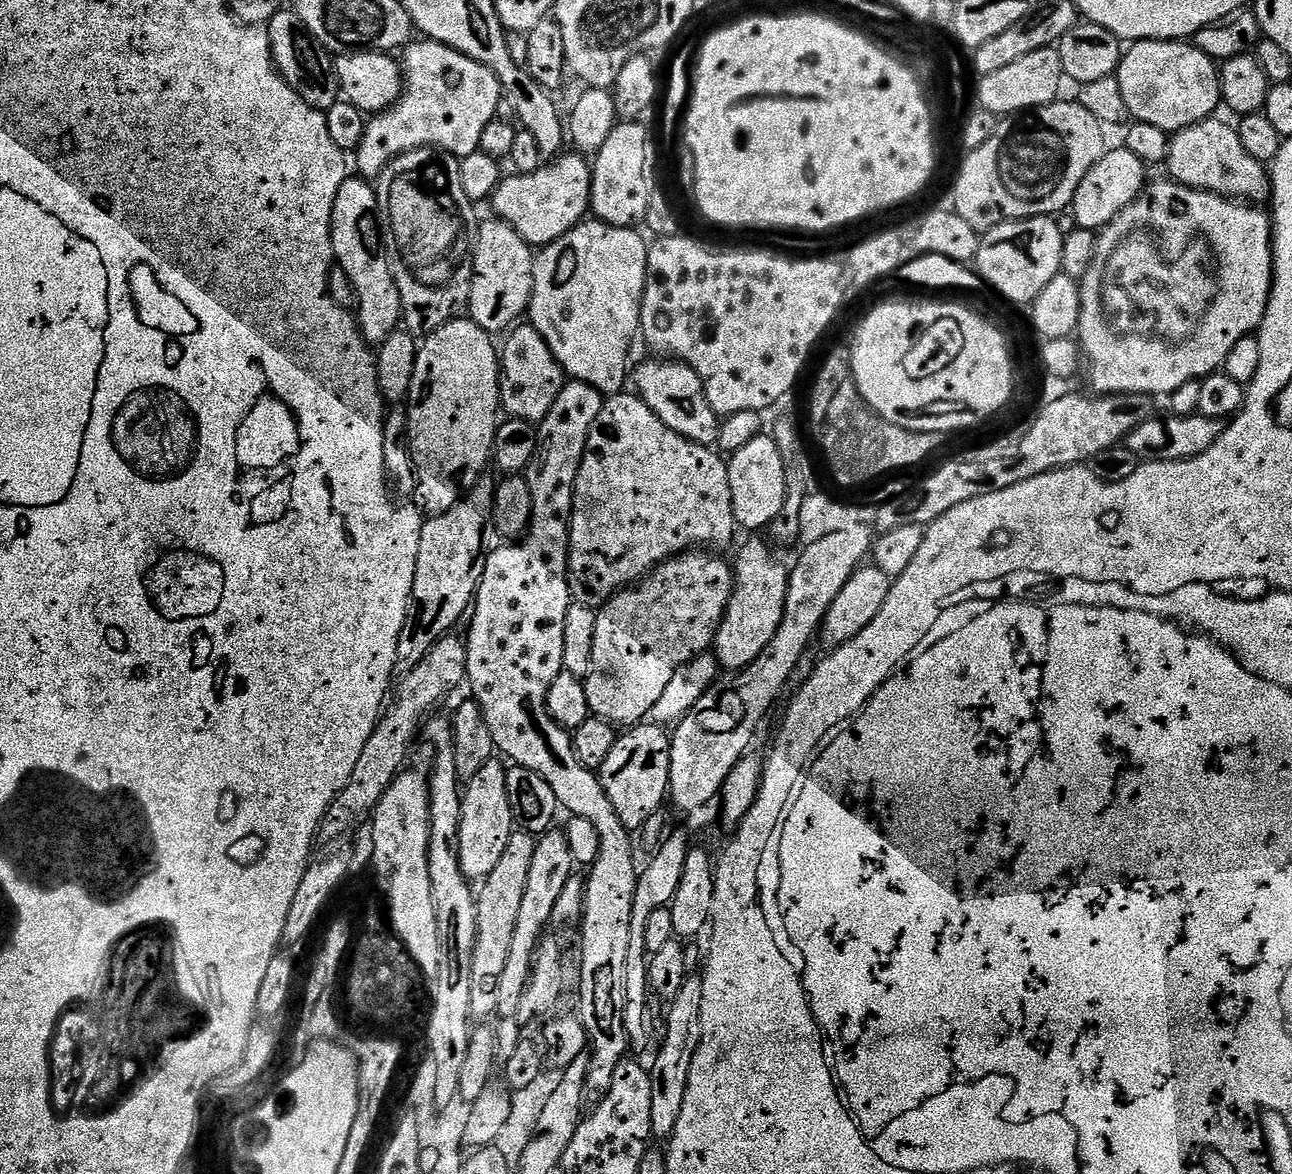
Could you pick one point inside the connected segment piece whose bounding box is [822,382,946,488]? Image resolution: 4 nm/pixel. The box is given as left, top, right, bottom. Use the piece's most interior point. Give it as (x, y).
(860, 445)

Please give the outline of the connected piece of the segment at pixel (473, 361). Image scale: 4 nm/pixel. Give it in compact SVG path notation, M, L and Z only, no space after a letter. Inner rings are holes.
M457 318L423 337L419 345L406 407L416 470L414 500L425 513L441 514L454 507L493 459L502 409L500 356L498 344L492 340L493 333L482 330L470 318Z

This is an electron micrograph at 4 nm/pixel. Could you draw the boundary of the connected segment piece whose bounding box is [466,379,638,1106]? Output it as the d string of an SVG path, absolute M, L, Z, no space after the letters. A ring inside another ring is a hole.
M569 379L564 385L562 394L558 394L558 402L554 402L554 406L550 406L550 414L546 414L546 418L540 421L538 425L540 441L536 447L536 453L534 454L532 463L529 464L526 473L526 479L530 486L530 494L534 498L532 525L528 527L526 535L519 542L505 543L503 546L498 547L496 551L489 554L485 573L482 574L480 584L477 586L475 601L470 608L472 625L468 628L468 636L466 635L466 647L468 649L468 675L466 677L466 684L467 687L472 687L472 692L470 692L471 699L475 700L478 706L482 706L482 712L486 714L486 722L490 726L490 734L494 734L497 753L501 757L509 756L512 759L511 763L513 765L521 768L529 768L538 774L542 774L542 778L546 778L546 782L550 782L550 790L554 790L561 809L565 813L568 811L567 815L569 817L577 816L578 818L587 818L588 821L594 822L594 826L598 830L598 858L590 866L589 872L592 873L586 876L584 910L582 919L578 924L578 929L580 928L580 1009L578 1009L578 1015L580 1021L584 1024L590 1045L590 1053L588 1054L590 1058L590 1070L586 1076L586 1086L584 1087L584 1103L588 1106L600 1104L602 1098L606 1098L606 1094L610 1094L610 1085L614 1082L614 1070L618 1070L618 1066L626 1059L630 1052L628 1035L626 1034L626 1014L624 1013L626 1010L626 981L624 981L624 976L626 974L626 950L630 950L630 914L634 910L634 890L636 889L638 864L636 868L636 852L632 849L633 833L626 826L622 826L618 814L614 814L614 806L610 806L610 798L606 798L606 790L600 784L599 775L593 769L587 768L578 758L573 733L569 729L563 728L548 713L548 695L550 694L550 686L554 682L554 678L558 678L558 674L564 671L562 626L566 626L566 610L574 603L572 591L568 585L568 547L570 546L572 507L574 506L576 479L578 478L578 470L582 466L582 458L586 450L586 442L590 438L590 430L594 426L594 422L598 418L604 402L605 397L600 394L595 386L588 385L580 380Z

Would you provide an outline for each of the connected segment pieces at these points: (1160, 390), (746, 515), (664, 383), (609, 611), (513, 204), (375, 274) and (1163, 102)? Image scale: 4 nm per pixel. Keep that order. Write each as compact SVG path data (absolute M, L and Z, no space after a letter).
M1163 178L1157 184L1149 183L1145 191L1140 193L1140 197L1136 199L1130 206L1123 208L1113 220L1110 221L1105 228L1099 229L1096 236L1096 249L1094 250L1094 258L1090 262L1090 266L1086 270L1084 276L1079 277L1080 285L1080 301L1082 302L1082 310L1080 311L1080 326L1078 329L1078 343L1082 349L1083 359L1086 361L1086 372L1088 368L1088 380L1092 383L1091 391L1102 396L1146 396L1149 398L1157 398L1156 396L1171 397L1174 390L1178 390L1178 386L1186 386L1186 382L1191 380L1201 381L1205 376L1212 375L1213 372L1219 372L1224 367L1226 357L1230 354L1230 350L1234 350L1234 345L1242 342L1242 338L1253 335L1259 329L1262 318L1266 314L1266 306L1270 302L1270 294L1272 293L1272 217L1267 211L1263 212L1263 207L1257 206L1252 202L1237 202L1229 200L1227 196L1219 196L1213 192L1203 192L1197 188L1187 188L1184 184L1177 184L1171 178Z
M761 434L754 438L754 442L742 446L742 450L731 453L727 466L737 525L744 530L752 524L757 524L761 530L767 529L778 518L787 498L786 472L773 437Z
M651 358L645 364L635 365L634 380L636 376L636 388L641 400L670 426L678 434L682 434L687 440L695 444L715 445L720 439L721 417L710 406L710 402L704 393L702 378L690 365L670 359Z
M689 550L657 564L639 586L616 593L596 613L594 626L594 662L592 673L584 680L589 713L613 726L635 726L647 721L654 702L662 698L666 685L682 666L703 656L713 647L716 631L728 609L734 587L731 563L711 556L708 550Z
M562 154L553 162L545 163L537 172L512 174L512 177L501 179L492 195L490 207L499 219L506 221L529 246L545 246L552 244L560 236L564 236L573 227L589 215L592 203L592 164L580 154Z
M356 174L349 175L348 179L342 182L342 186L338 186L338 198L334 198L332 254L338 267L346 270L346 278L350 278L356 291L360 333L364 335L369 345L383 344L390 333L401 327L400 295L394 282L386 236L382 231L382 217L376 189L367 179Z
M1138 40L1131 45L1132 48L1123 53L1120 58L1120 66L1116 69L1114 75L1118 78L1118 86L1122 86L1122 98L1126 98L1126 106L1128 107L1128 115L1133 121L1149 124L1150 126L1158 126L1158 130L1169 134L1181 132L1183 128L1194 126L1198 122L1209 119L1213 115L1212 112L1222 104L1222 97L1220 95L1220 73L1218 71L1217 61L1211 60L1206 54L1202 54L1202 50L1196 48L1195 43L1181 42L1179 40Z

